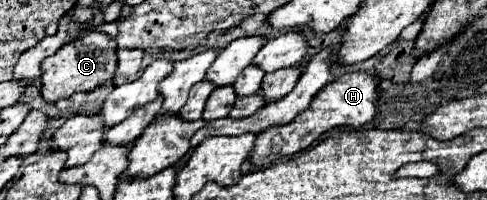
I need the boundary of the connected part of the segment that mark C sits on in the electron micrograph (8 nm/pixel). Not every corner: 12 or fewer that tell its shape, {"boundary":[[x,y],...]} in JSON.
{"boundary":[[83,31],[41,63],[47,103],[113,79],[113,39]]}

